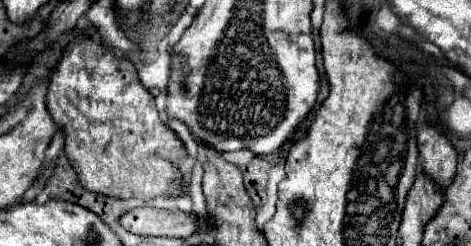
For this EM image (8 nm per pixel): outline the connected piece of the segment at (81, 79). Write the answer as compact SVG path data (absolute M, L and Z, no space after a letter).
M78 35L62 53L60 63L50 75L46 109L58 129L64 133L64 151L74 167L80 185L86 191L122 197L122 199L142 199L152 203L156 199L178 199L184 195L188 177L180 171L180 161L188 155L176 133L160 119L154 97L140 83L136 67L124 57L116 57L108 47L92 41L86 35Z

